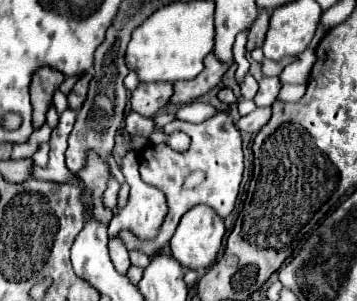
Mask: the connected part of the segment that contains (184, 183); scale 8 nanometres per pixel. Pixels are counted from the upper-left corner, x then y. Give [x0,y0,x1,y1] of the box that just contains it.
[119,113,243,255]

